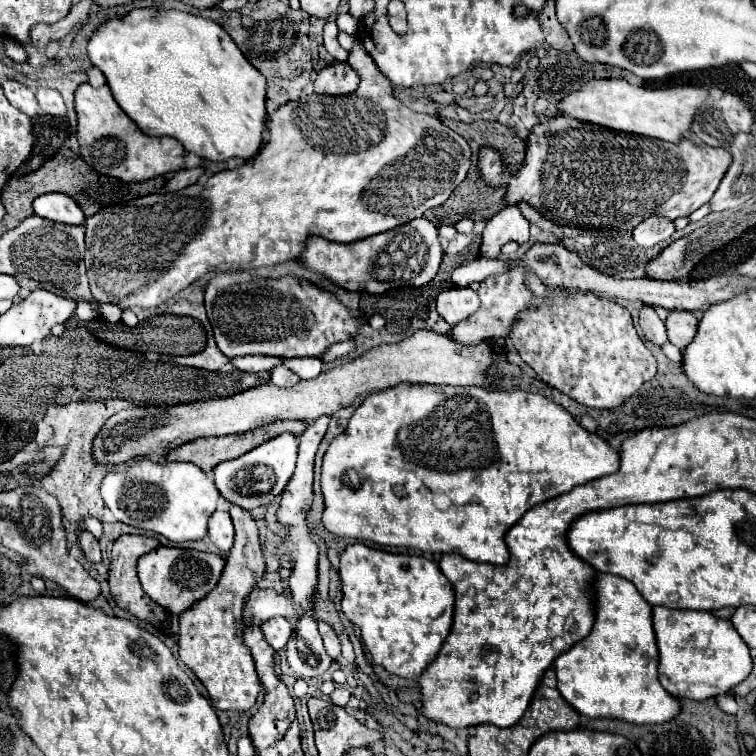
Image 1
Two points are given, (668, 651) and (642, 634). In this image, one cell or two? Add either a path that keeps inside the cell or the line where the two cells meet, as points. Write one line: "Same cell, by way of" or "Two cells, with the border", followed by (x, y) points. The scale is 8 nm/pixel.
Two cells, with the border (654, 607), (652, 621), (659, 657), (658, 677), (661, 686), (669, 694), (680, 699)

